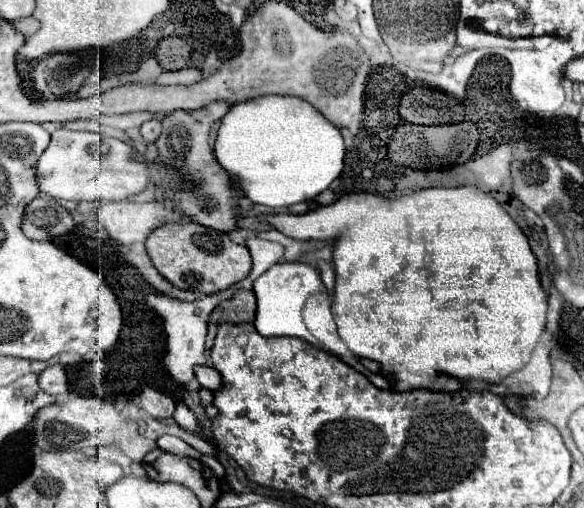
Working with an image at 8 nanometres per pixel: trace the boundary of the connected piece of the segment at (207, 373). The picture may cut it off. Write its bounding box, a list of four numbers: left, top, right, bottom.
[194,367,220,391]

